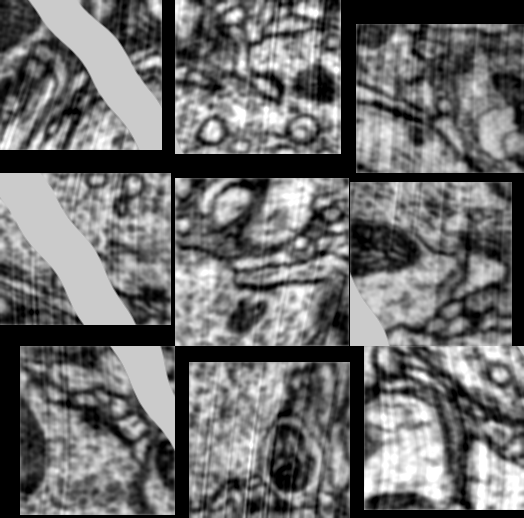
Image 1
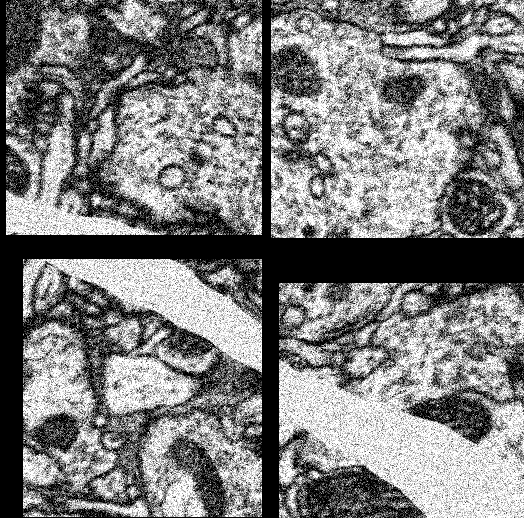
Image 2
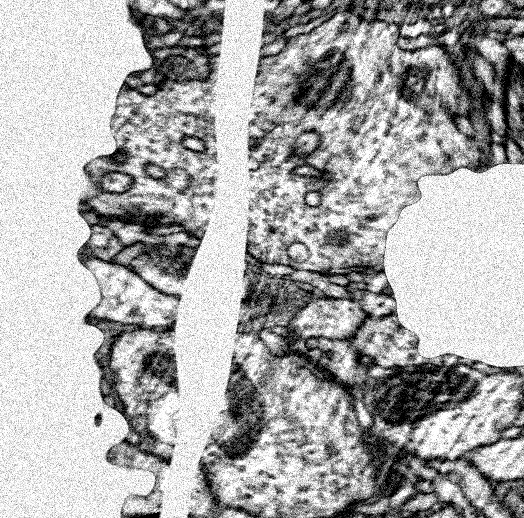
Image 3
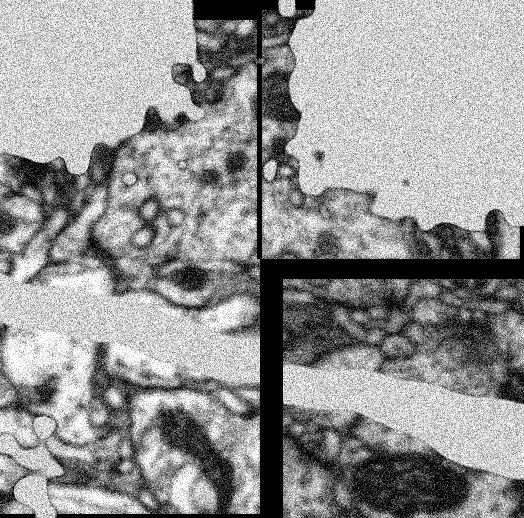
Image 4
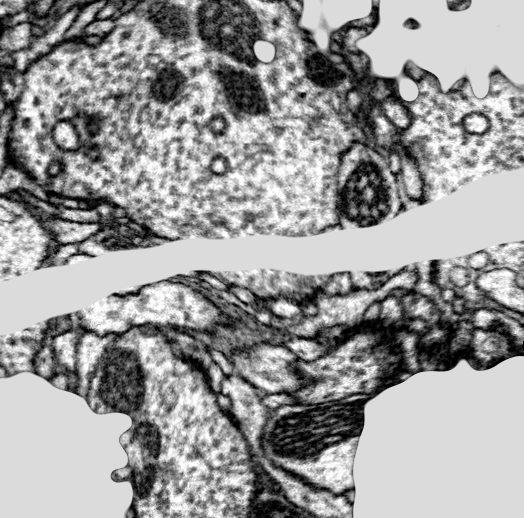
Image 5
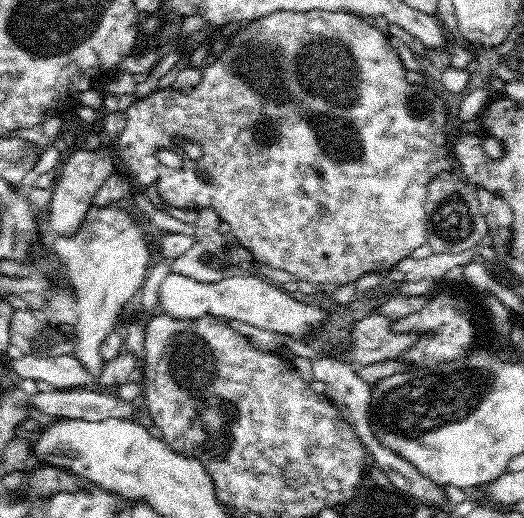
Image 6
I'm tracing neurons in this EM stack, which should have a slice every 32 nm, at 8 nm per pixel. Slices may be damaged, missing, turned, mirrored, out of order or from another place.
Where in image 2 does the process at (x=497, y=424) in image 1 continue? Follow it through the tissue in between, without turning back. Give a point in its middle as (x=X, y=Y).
(x=127, y=333)

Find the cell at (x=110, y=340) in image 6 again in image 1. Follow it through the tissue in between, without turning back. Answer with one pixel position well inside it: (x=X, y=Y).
(x=429, y=50)

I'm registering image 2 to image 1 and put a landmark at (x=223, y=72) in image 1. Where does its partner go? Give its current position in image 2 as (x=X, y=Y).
(x=210, y=70)

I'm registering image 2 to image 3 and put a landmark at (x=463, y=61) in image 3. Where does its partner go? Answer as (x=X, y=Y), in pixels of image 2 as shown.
(x=474, y=77)

